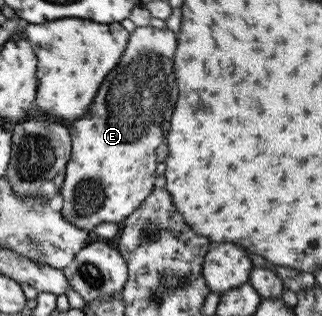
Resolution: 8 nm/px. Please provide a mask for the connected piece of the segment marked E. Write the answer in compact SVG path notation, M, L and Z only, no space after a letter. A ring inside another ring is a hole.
M153 26L136 27L130 33L125 51L119 63L97 90L87 117L73 120L70 128L72 139L71 157L66 164L66 174L61 184L60 194L63 196L61 215L71 226L78 229L94 231L101 223L123 222L147 196L153 191L155 177L158 175L156 153L157 147L166 141L169 133L169 117L177 99L177 83L173 73L173 57L177 47L176 33Z

